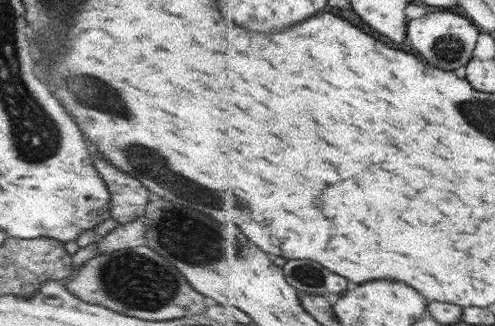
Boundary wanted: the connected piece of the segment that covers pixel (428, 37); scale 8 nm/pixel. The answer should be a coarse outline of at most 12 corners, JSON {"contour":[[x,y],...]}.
{"contour":[[462,11],[409,22],[411,46],[450,71],[470,64],[478,28]]}

